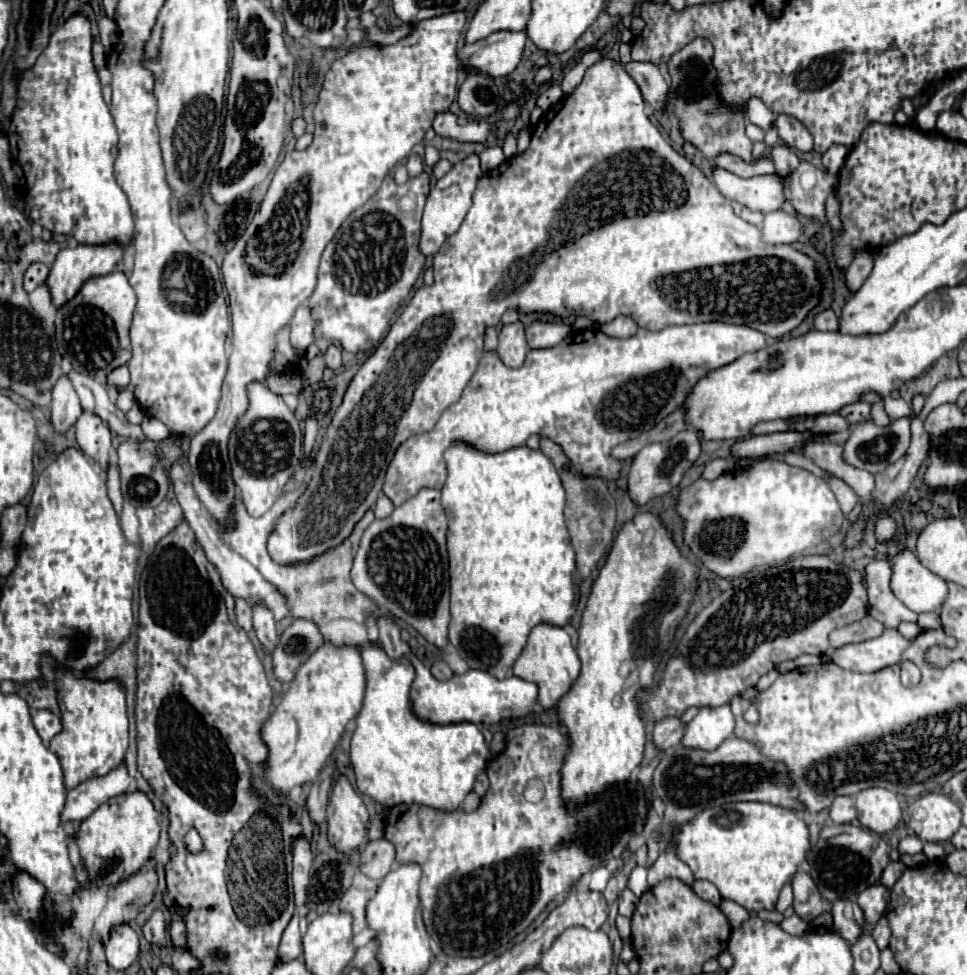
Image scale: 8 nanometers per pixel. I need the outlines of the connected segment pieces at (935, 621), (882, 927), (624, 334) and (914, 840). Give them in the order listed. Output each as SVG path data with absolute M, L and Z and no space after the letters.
M925 612L919 614L919 628L921 630L931 630L931 628L941 628L941 620L939 620L939 612Z
M881 916L881 918L877 920L877 924L875 924L875 928L873 928L871 936L873 936L875 944L879 946L879 950L887 948L889 940L891 940L891 928L889 928L889 924L887 924L887 918L885 918L885 916Z
M617 316L611 322L599 324L599 330L613 338L629 338L637 332L637 324L629 316Z
M907 836L907 838L903 838L903 840L899 842L899 852L901 852L901 854L913 856L913 854L919 854L921 848L923 848L923 842L921 842L917 836Z

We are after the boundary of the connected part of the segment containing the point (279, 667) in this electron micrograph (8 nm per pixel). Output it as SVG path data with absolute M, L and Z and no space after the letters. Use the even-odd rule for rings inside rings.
M293 620L273 650L273 674L279 682L291 682L297 668L323 644L323 636L313 622Z

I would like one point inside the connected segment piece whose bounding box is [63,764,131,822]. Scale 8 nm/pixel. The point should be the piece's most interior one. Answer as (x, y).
(89, 795)

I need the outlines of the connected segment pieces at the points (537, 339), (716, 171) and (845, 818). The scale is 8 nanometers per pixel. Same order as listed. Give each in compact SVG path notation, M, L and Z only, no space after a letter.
M535 320L527 330L529 348L551 348L557 346L571 332L571 326L565 322L539 322Z
M713 166L713 182L717 190L747 208L757 212L775 212L785 202L785 194L781 192L781 184L773 180L773 176L755 176L755 178L741 178L729 170Z
M837 796L829 808L831 820L835 824L847 824L857 818L857 808L855 808L855 798L853 796Z

